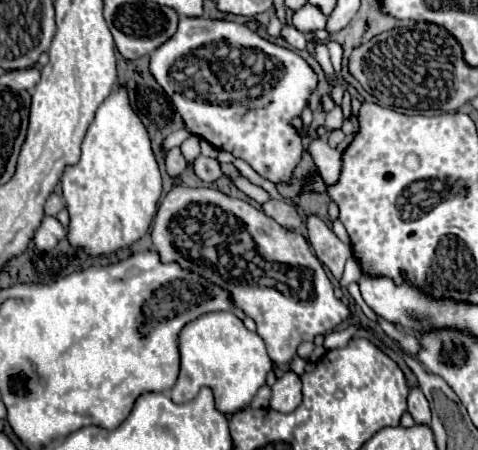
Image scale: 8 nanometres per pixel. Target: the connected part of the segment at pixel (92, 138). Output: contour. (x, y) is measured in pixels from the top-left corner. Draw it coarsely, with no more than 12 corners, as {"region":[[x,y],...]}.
{"region":[[115,86],[61,176],[67,238],[135,244],[163,192],[129,90]]}

